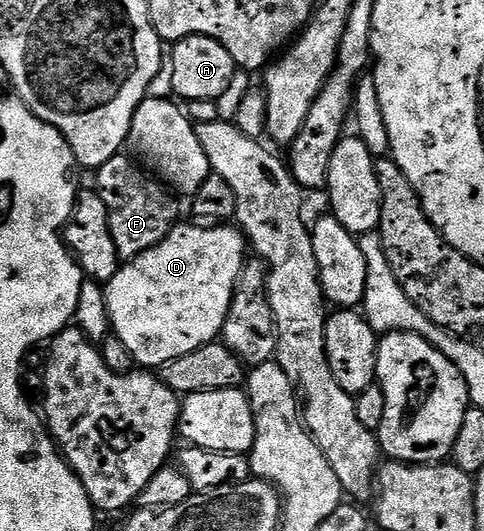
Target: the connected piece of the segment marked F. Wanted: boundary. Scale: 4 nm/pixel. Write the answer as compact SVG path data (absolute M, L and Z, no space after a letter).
M120 154L109 158L109 162L99 167L96 176L95 191L101 202L105 202L105 210L109 210L109 230L113 234L120 261L137 258L145 250L157 246L180 219L179 208L174 200L176 197L154 175L144 171L130 155Z

